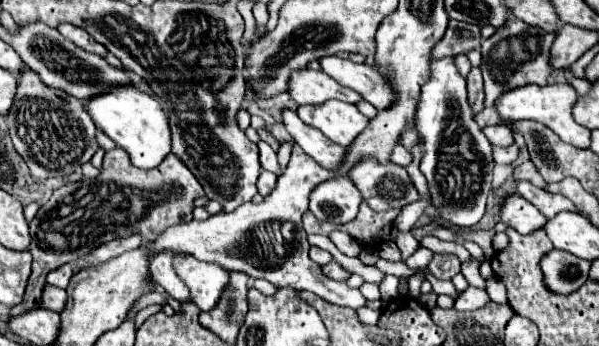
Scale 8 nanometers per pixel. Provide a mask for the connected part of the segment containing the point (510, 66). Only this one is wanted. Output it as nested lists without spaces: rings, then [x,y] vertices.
[[[508,17],[508,21],[496,29],[496,33],[482,43],[482,75],[484,75],[484,91],[486,91],[486,107],[482,113],[474,115],[474,121],[480,127],[486,125],[500,125],[508,121],[502,121],[494,109],[494,101],[506,91],[514,89],[518,85],[528,85],[528,83],[538,83],[546,85],[550,73],[554,71],[550,65],[550,47],[556,39],[556,33],[546,33],[544,29],[532,27],[516,17]]]

